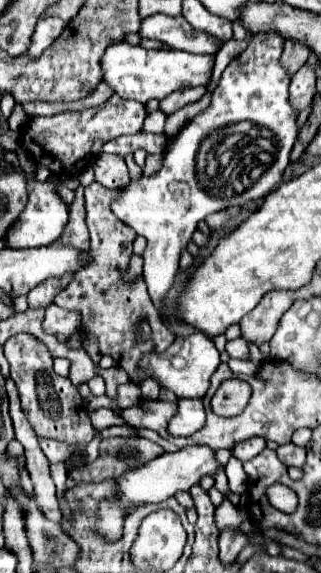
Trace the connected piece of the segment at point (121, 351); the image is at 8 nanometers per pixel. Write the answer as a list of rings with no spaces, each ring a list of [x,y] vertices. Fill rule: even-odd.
[[[97,181],[85,187],[87,227],[91,233],[89,253],[93,253],[93,261],[81,269],[81,273],[73,275],[71,283],[55,297],[55,303],[63,309],[79,311],[83,315],[81,325],[99,337],[101,353],[113,357],[117,365],[133,373],[133,365],[141,359],[141,353],[162,353],[174,341],[174,337],[149,299],[141,277],[135,281],[123,281],[123,273],[127,271],[131,259],[135,233],[125,223],[117,221],[109,209],[109,201],[117,197],[117,193],[119,189],[105,189],[103,185],[97,185]],[[141,319],[148,320],[153,332],[148,341],[141,341],[136,335],[137,324]]]

